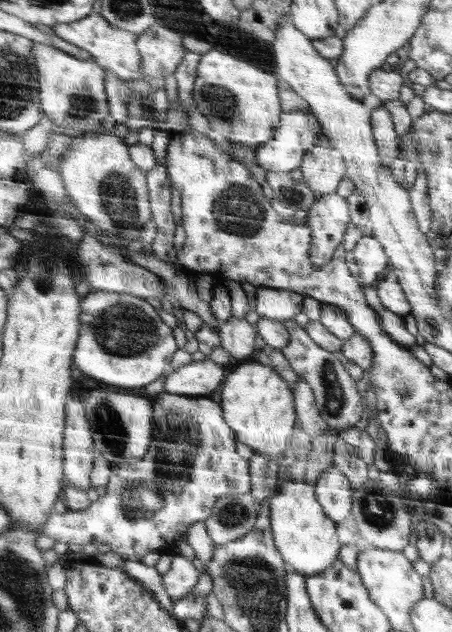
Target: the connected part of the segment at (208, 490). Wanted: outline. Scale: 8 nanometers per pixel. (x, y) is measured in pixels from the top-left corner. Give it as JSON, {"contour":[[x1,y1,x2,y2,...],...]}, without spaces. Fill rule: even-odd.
{"contour":[[160,393,154,400,154,441,140,463,126,464,126,467,112,466,111,479,108,482,106,494,82,511,66,510,64,514,52,512,44,525,39,529,39,535,52,537,67,544,108,545,114,553,125,559,140,560,150,551,158,552,160,541,172,545,178,535,184,535,186,529,193,523,204,521,211,517,214,505,228,494,248,494,251,491,251,479,248,461,236,453,235,435,231,425,226,423,223,408,220,403,210,397,174,395]]}

